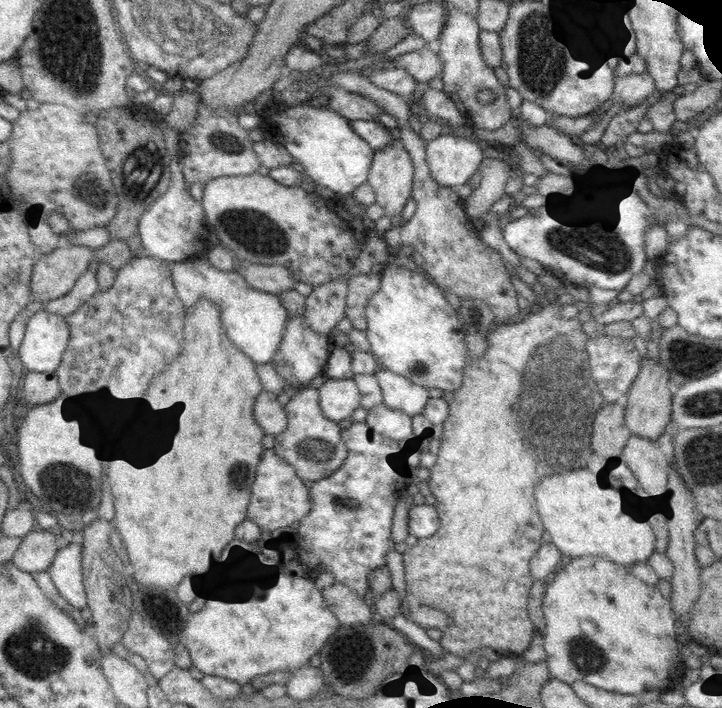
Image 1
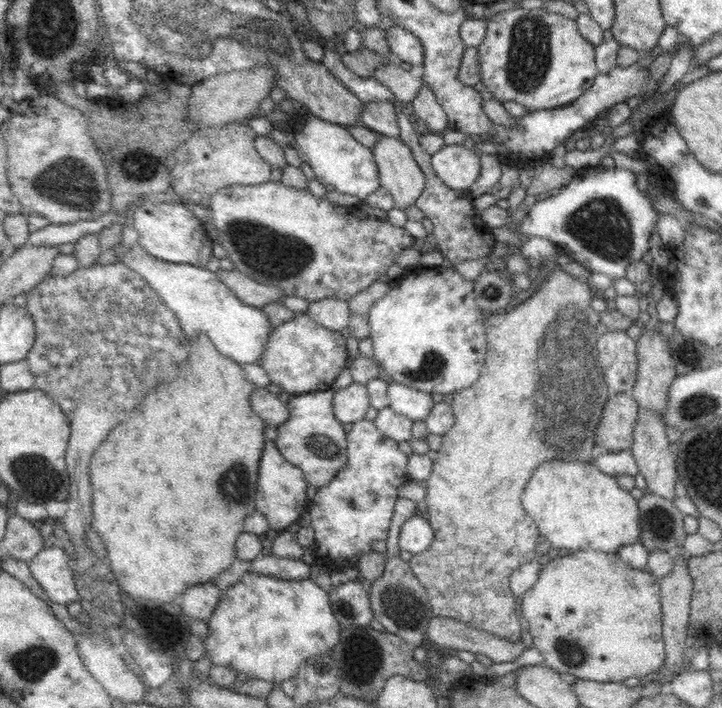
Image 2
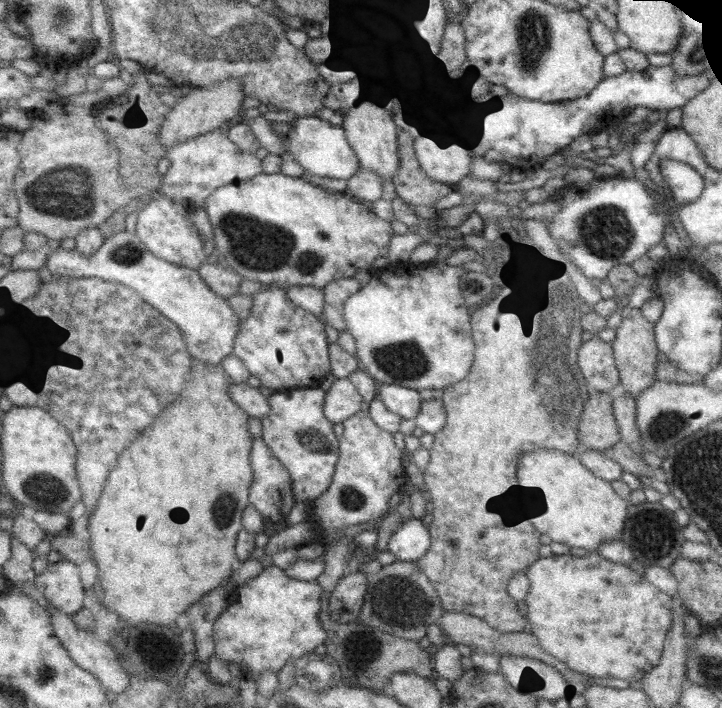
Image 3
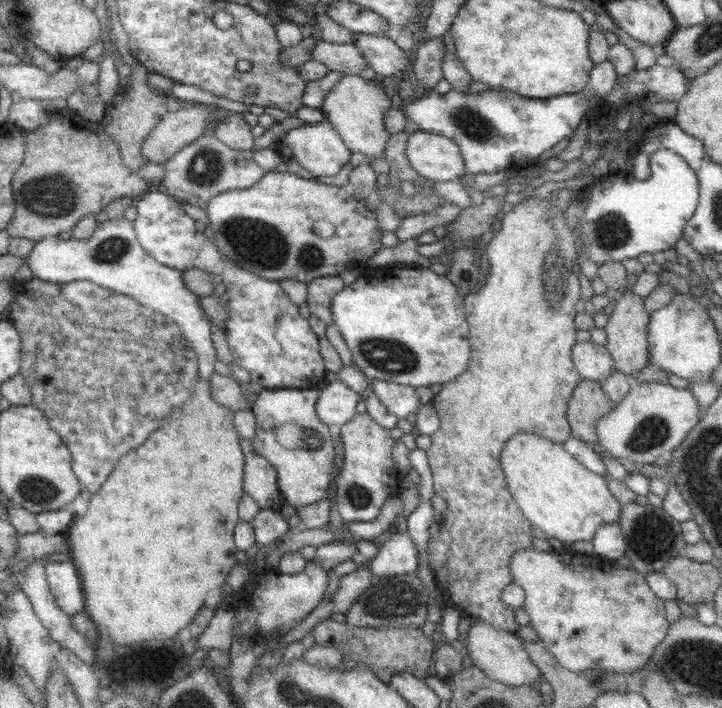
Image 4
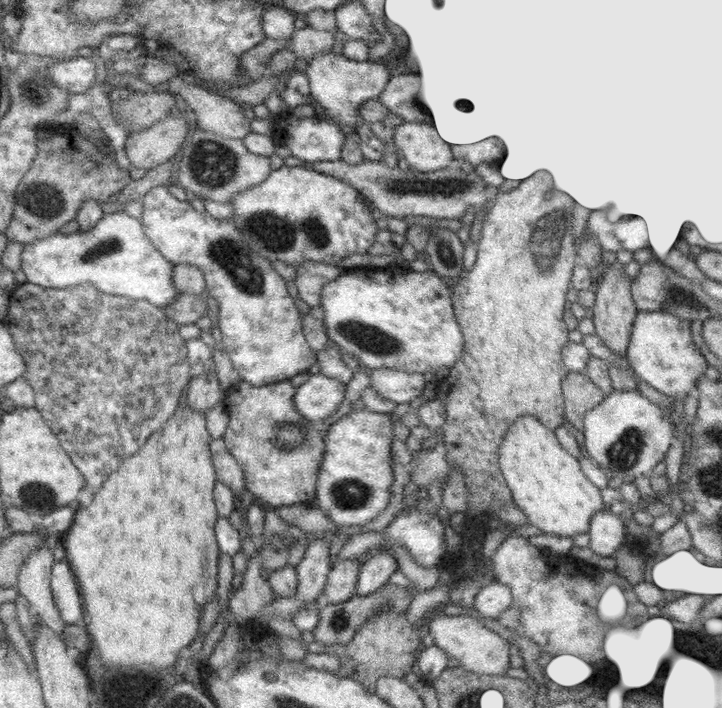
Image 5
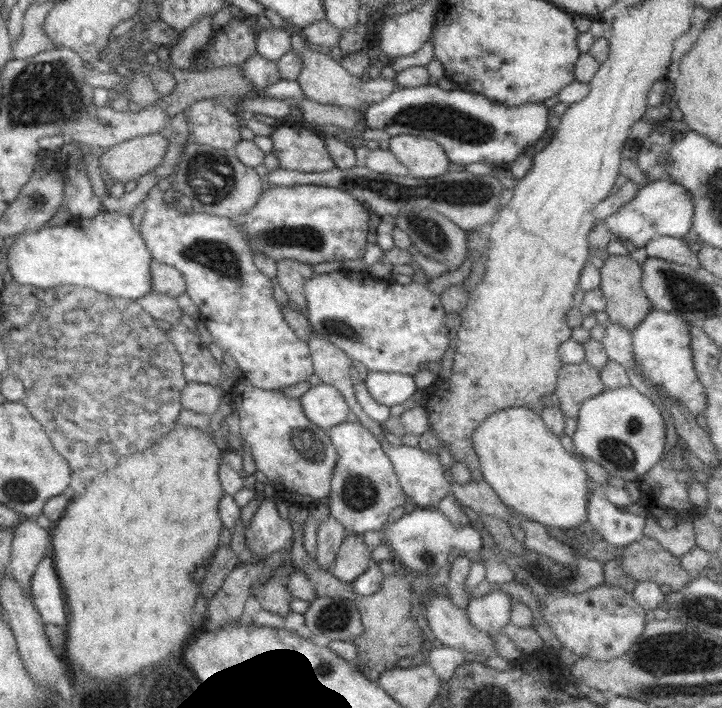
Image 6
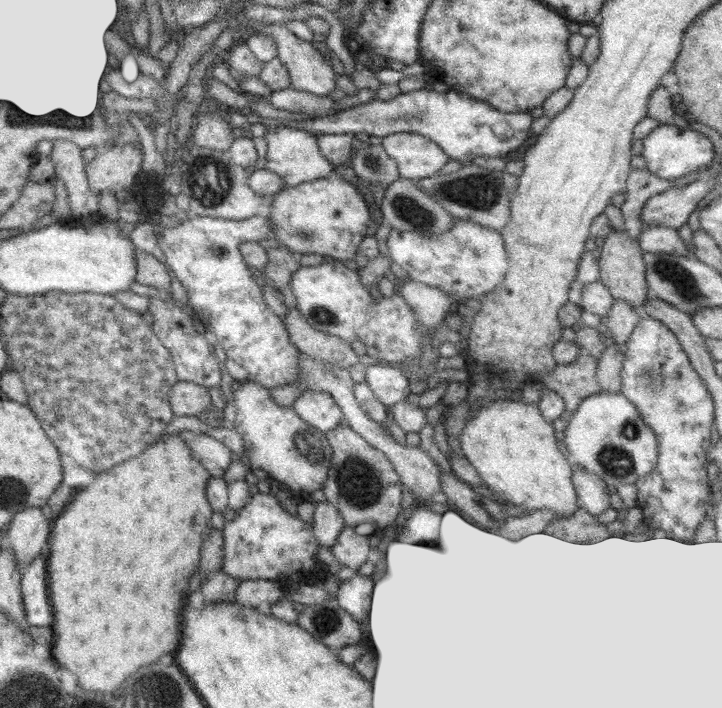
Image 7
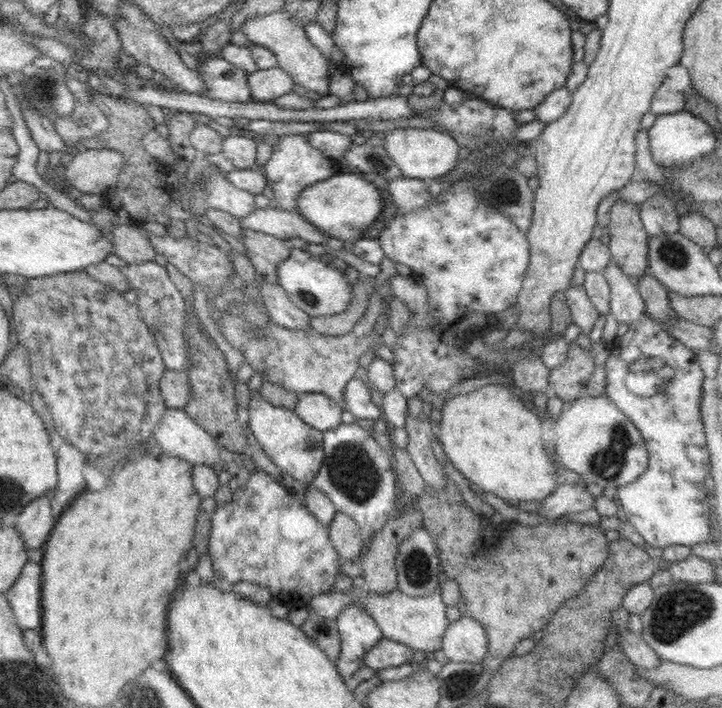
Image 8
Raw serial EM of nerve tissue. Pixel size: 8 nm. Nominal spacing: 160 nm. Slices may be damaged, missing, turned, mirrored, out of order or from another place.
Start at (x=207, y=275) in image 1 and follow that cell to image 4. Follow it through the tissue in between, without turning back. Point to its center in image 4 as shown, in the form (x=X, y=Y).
(x=112, y=256)

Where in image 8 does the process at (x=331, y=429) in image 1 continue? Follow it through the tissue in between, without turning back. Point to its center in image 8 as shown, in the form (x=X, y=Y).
(x=297, y=449)

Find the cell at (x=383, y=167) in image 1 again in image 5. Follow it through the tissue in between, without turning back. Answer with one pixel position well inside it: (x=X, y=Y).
(x=340, y=85)

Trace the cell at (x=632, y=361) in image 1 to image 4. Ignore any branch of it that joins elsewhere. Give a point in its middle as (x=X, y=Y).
(x=593, y=361)

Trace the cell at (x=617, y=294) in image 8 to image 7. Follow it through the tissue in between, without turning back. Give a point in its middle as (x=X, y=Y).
(x=623, y=316)

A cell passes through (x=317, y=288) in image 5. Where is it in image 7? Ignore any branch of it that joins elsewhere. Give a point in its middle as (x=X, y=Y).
(x=282, y=266)

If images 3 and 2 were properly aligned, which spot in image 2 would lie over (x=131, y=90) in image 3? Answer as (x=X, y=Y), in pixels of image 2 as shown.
(x=125, y=91)

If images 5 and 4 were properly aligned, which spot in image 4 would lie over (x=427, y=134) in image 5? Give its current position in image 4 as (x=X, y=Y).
(x=429, y=144)

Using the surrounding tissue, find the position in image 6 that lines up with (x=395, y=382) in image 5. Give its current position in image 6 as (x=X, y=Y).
(x=391, y=390)

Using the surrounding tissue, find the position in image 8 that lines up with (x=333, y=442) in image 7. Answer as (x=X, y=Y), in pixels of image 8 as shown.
(x=331, y=439)

